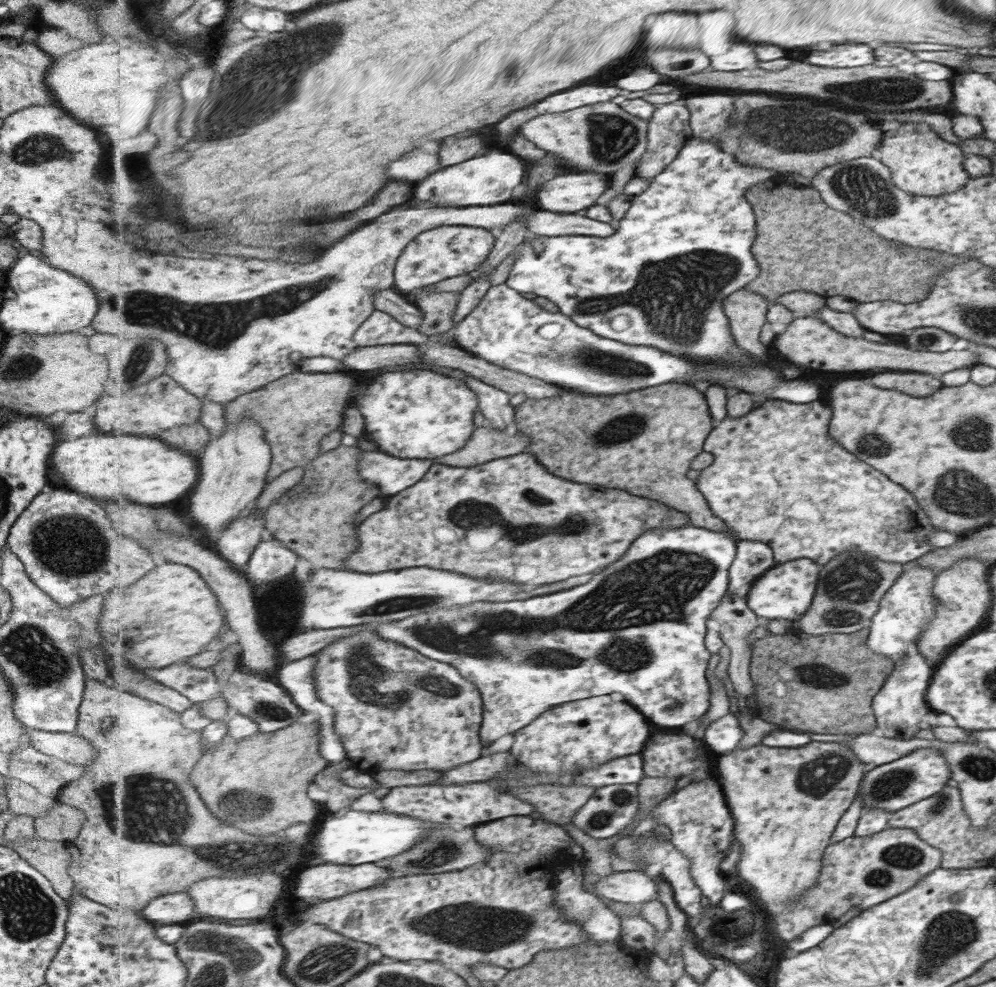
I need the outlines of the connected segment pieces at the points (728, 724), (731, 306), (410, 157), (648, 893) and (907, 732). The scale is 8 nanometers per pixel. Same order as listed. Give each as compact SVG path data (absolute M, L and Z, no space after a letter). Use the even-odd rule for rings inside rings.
M729 713L710 723L703 735L704 742L719 756L735 751L745 736L745 730L741 728L737 714Z
M751 289L738 290L725 300L724 308L730 319L734 340L751 356L763 356L767 352L767 348L761 346L759 336L767 324L770 305L765 295Z
M423 150L409 152L407 156L401 156L391 164L389 172L393 178L399 180L421 180L425 174L431 174L435 168L439 168L439 156L437 154L427 154Z
M632 868L629 872L622 870L617 872L614 870L610 875L599 879L596 883L592 885L594 892L603 898L608 900L615 900L617 902L629 903L630 905L639 906L643 902L649 902L650 900L655 900L657 898L658 888L663 888L663 886L657 886L654 877L650 877L645 874L645 870Z
M918 652L906 656L901 663L894 665L890 678L883 684L882 690L874 698L874 716L878 721L877 734L885 738L907 740L917 732L929 707L925 702L925 692L932 675L933 667Z

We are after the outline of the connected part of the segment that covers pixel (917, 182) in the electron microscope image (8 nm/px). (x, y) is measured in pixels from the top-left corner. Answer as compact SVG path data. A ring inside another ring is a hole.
M903 124L897 130L883 131L883 140L879 154L883 164L891 168L891 178L895 176L896 186L915 196L939 196L963 188L969 180L967 171L963 170L963 154L957 146L941 140L925 124Z

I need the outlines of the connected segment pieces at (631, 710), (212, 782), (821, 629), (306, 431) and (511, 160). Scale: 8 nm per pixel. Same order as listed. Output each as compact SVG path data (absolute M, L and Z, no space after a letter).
M595 696L559 704L526 728L513 732L509 752L513 760L531 770L547 776L563 776L641 753L652 736L649 723L636 707L620 698Z
M310 718L271 732L259 731L243 740L226 738L191 770L191 783L197 788L201 800L209 806L215 816L223 816L227 824L243 828L243 832L259 832L259 836L271 836L271 832L287 832L295 824L312 824L323 816L324 803L311 800L311 788L315 788L316 776L331 765L321 753L319 724Z
M857 549L841 552L843 556L835 556L835 560L823 565L819 571L814 598L805 614L794 622L801 632L811 636L839 633L848 635L862 628L868 628L871 617L875 616L882 596L891 583L902 573L905 565L890 563L871 558L867 553Z
M294 371L283 380L274 381L252 393L240 396L225 405L226 420L238 423L245 419L259 422L266 430L267 442L274 452L267 482L271 482L291 469L307 466L321 454L322 440L344 424L346 408L351 403L351 390L355 378L343 371L332 373L301 373Z
M493 152L493 154L487 154L487 156L479 156L475 160L467 160L463 164L455 164L451 168L445 168L437 174L433 174L431 178L427 178L421 186L417 186L415 190L415 198L421 200L421 202L435 202L435 206L457 206L457 208L463 208L463 206L492 206L504 203L509 203L509 200L515 196L515 190L521 190L517 186L525 184L525 176L527 176L528 168L527 162L518 155L509 152Z

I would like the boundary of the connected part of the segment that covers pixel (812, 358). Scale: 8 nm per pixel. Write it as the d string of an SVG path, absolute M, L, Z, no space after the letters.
M797 318L793 320L787 330L777 338L777 348L779 352L795 362L795 364L805 364L815 370L831 370L831 372L853 372L853 370L871 370L871 368L891 368L891 370L911 370L911 372L927 372L927 374L943 374L951 372L953 368L963 368L963 366L975 366L979 364L978 357L968 349L953 352L915 352L907 350L903 346L895 344L877 344L869 342L863 338L845 338L843 334L831 330L827 324L823 324L817 318Z

